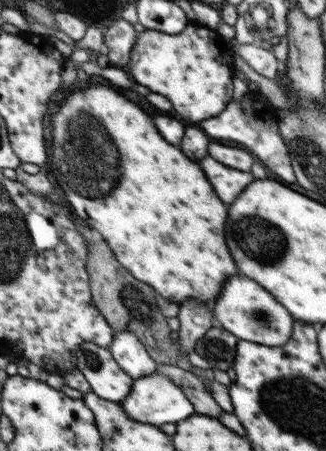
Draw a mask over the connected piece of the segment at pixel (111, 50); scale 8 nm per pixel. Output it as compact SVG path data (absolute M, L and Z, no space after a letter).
M122 18L108 26L104 30L105 46L108 48L104 63L115 67L125 66L131 58L138 35L133 25Z

